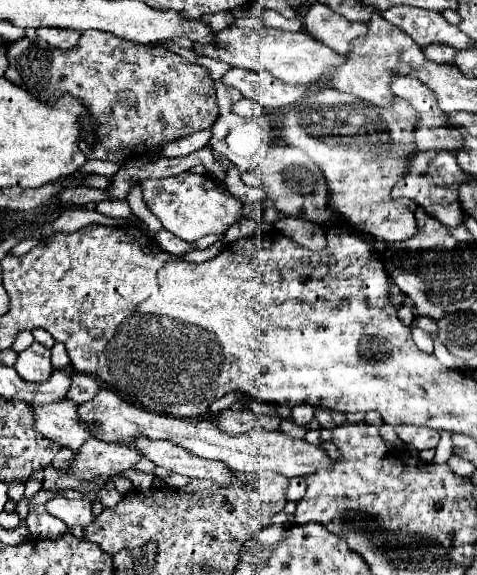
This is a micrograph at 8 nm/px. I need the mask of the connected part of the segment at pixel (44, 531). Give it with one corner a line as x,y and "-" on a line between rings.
41,489
31,498
26,525
34,539
57,539
69,531
63,521
46,513
46,503
56,496
56,491

